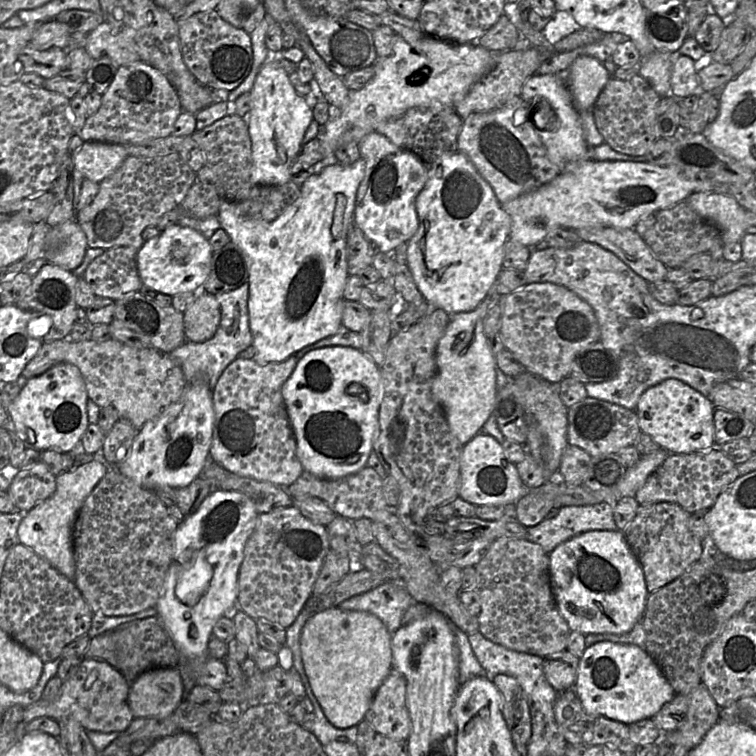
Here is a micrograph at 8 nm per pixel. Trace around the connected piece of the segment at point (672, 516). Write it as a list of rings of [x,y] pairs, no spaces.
[[[670,502],[640,505],[634,519],[623,530],[629,547],[643,569],[649,593],[672,582],[700,559],[703,544],[689,529],[690,516],[682,507]]]

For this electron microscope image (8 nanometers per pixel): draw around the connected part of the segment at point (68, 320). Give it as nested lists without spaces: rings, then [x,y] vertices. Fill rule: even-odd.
[[[49,262],[32,277],[32,283],[27,292],[16,303],[21,310],[31,316],[29,332],[32,336],[41,338],[43,343],[68,338],[76,323],[78,306],[75,292],[78,278],[72,271]]]

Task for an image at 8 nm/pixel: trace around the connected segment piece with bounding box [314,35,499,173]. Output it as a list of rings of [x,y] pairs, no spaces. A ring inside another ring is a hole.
[[[423,35],[414,43],[408,43],[398,37],[393,45],[392,52],[387,57],[378,57],[373,65],[375,75],[362,89],[350,91],[348,106],[337,117],[330,118],[318,135],[324,151],[324,158],[315,166],[315,173],[337,161],[335,152],[343,143],[356,141],[359,143],[366,135],[376,132],[377,127],[386,121],[404,114],[410,108],[442,108],[453,107],[460,101],[470,88],[484,77],[496,64],[497,55],[477,43],[455,44],[440,40],[430,35]]]

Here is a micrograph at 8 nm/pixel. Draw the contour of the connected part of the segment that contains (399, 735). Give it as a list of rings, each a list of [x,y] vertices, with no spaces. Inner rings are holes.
[[[392,667],[376,691],[365,719],[384,736],[408,742],[411,720],[406,704],[406,680]]]

